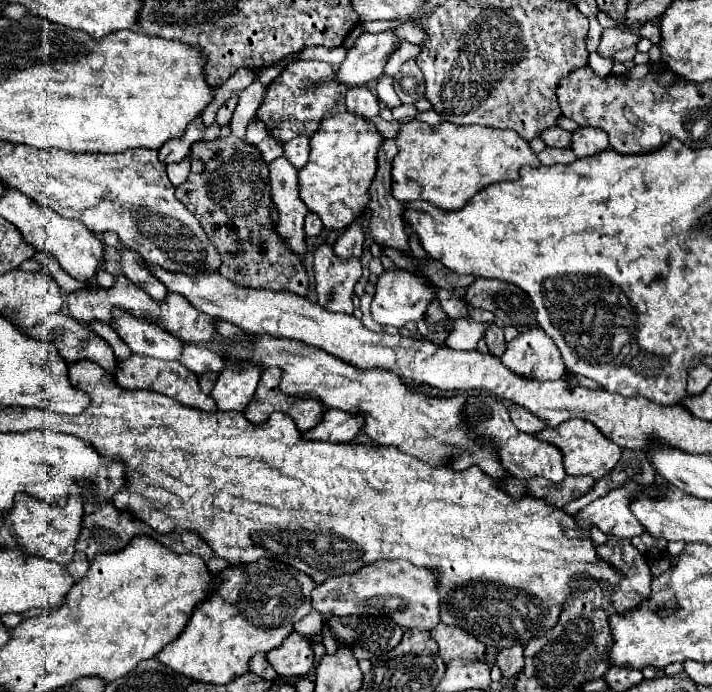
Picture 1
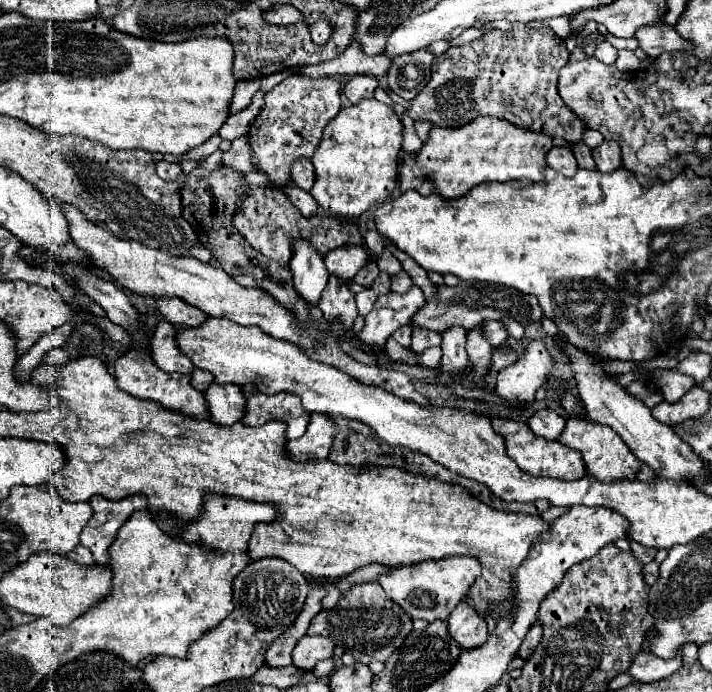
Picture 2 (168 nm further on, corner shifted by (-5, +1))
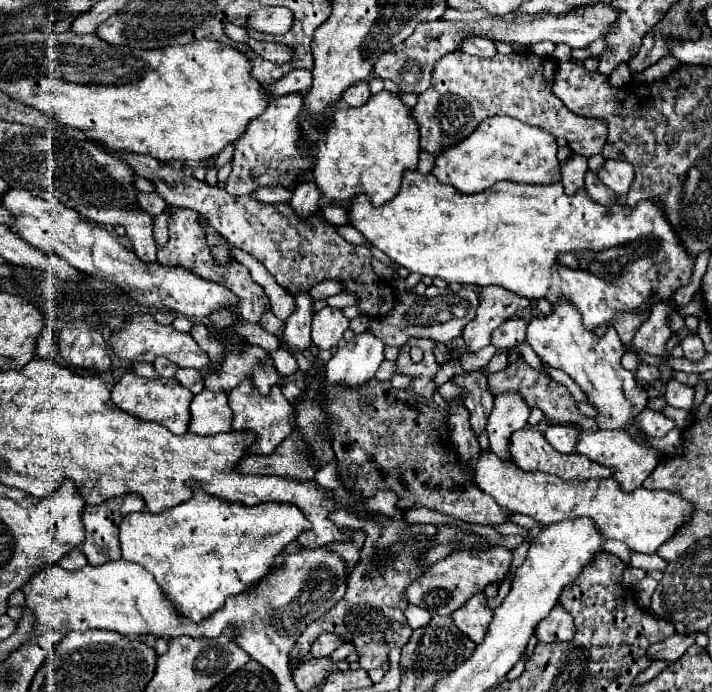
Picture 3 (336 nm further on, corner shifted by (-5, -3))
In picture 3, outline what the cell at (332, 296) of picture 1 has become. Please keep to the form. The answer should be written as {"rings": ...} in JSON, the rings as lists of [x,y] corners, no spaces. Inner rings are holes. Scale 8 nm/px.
{"rings":[[[324,307],[322,311],[314,313],[312,319],[312,343],[316,349],[332,349],[340,343],[344,331],[348,329],[350,319],[346,319],[340,311],[332,311]]]}

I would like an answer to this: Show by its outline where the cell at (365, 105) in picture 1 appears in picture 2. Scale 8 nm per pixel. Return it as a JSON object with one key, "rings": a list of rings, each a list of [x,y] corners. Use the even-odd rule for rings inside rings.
{"rings":[[[356,75],[352,77],[346,87],[344,87],[344,95],[348,97],[350,103],[358,103],[362,99],[370,99],[374,97],[374,89],[378,87],[376,79],[374,77],[368,77],[368,75]]]}

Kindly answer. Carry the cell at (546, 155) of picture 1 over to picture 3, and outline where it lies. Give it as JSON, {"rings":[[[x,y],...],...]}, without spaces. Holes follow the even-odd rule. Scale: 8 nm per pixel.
{"rings":[[[570,155],[570,159],[562,165],[562,185],[566,195],[574,195],[576,191],[584,189],[584,175],[588,171],[588,161],[582,155]]]}

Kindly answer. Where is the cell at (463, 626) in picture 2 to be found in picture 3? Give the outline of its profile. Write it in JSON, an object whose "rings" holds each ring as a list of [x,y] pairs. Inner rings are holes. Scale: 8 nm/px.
{"rings":[[[484,593],[474,595],[472,599],[466,601],[464,607],[460,607],[458,611],[452,613],[456,627],[468,635],[474,643],[482,643],[490,619],[492,619],[492,609],[488,607],[488,599]]]}

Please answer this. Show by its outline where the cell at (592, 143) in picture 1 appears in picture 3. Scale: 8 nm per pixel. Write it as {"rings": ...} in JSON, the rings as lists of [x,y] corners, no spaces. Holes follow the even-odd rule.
{"rings":[[[608,159],[600,171],[598,171],[598,177],[600,181],[610,187],[614,193],[618,193],[620,197],[626,197],[630,185],[632,185],[632,179],[634,179],[634,169],[630,163],[626,161],[614,161],[614,159]]]}

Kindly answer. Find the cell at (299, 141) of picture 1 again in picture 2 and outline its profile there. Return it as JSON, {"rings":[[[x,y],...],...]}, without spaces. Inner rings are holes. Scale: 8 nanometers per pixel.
{"rings":[[[298,159],[298,163],[294,163],[294,167],[292,167],[292,179],[300,189],[310,191],[312,183],[314,183],[314,165],[312,165],[312,161],[310,159]]]}

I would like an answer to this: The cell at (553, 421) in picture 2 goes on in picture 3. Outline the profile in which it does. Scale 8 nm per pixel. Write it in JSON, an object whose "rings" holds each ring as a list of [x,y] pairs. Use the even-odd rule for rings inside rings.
{"rings":[[[552,425],[544,433],[548,443],[560,453],[576,453],[578,435],[580,435],[580,431],[572,425]]]}

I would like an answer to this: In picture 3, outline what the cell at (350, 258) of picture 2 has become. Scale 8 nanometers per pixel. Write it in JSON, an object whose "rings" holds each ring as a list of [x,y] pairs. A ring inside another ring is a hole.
{"rings":[[[326,279],[326,281],[320,281],[318,285],[314,285],[314,287],[310,289],[310,297],[312,297],[314,301],[324,301],[324,299],[328,299],[328,297],[332,297],[332,295],[338,295],[340,291],[342,291],[340,281]]]}

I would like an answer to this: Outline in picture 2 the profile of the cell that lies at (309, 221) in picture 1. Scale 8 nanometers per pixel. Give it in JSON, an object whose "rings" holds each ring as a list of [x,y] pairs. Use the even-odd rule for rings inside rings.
{"rings":[[[290,187],[290,189],[286,191],[286,195],[288,195],[288,199],[292,201],[292,205],[296,205],[296,207],[300,209],[300,213],[302,213],[304,217],[312,217],[312,215],[318,211],[318,205],[314,203],[312,195],[306,193],[306,191],[302,191],[300,187],[294,187],[294,191],[292,191],[292,187]]]}

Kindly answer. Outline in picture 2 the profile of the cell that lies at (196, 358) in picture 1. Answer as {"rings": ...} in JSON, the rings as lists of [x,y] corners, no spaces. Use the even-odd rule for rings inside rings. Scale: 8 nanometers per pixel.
{"rings":[[[160,321],[156,325],[150,351],[152,351],[154,363],[168,373],[176,371],[176,373],[190,375],[190,371],[194,371],[194,363],[190,363],[190,359],[186,359],[186,355],[182,355],[182,351],[178,351],[176,329],[168,321]]]}

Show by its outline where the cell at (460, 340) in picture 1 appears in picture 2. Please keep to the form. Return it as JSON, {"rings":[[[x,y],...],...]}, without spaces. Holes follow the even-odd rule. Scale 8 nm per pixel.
{"rings":[[[486,319],[486,321],[482,323],[482,327],[486,327],[486,339],[488,339],[488,343],[492,343],[494,347],[506,343],[508,333],[506,333],[502,321],[490,321],[490,319]]]}

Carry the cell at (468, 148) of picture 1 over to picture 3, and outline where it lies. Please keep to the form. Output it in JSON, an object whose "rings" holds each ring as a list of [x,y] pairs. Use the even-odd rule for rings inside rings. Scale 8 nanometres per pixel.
{"rings":[[[488,117],[482,121],[476,131],[458,147],[444,149],[436,157],[432,175],[440,183],[454,185],[460,193],[478,193],[490,189],[498,181],[514,183],[558,183],[560,181],[560,163],[556,159],[556,139],[538,127],[526,125],[512,117]]]}

